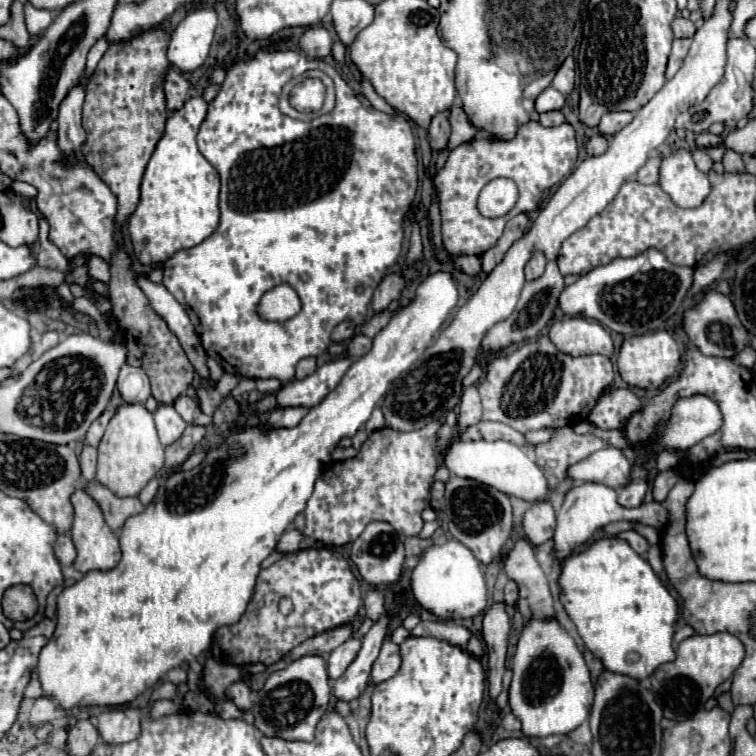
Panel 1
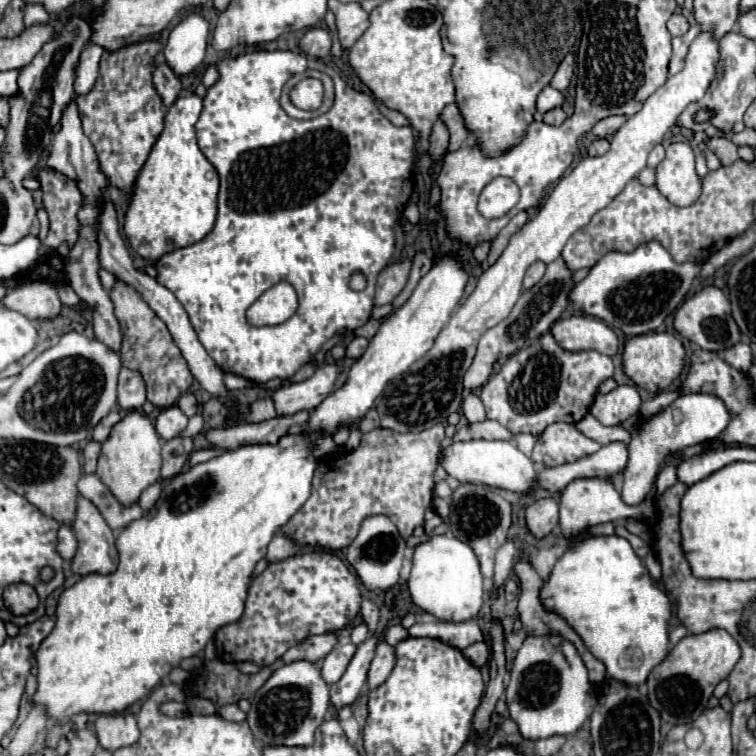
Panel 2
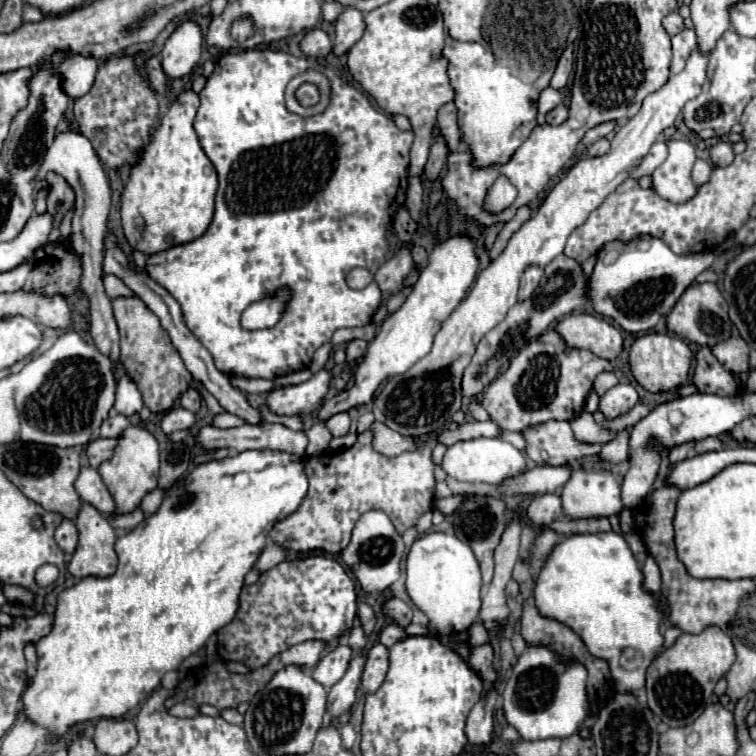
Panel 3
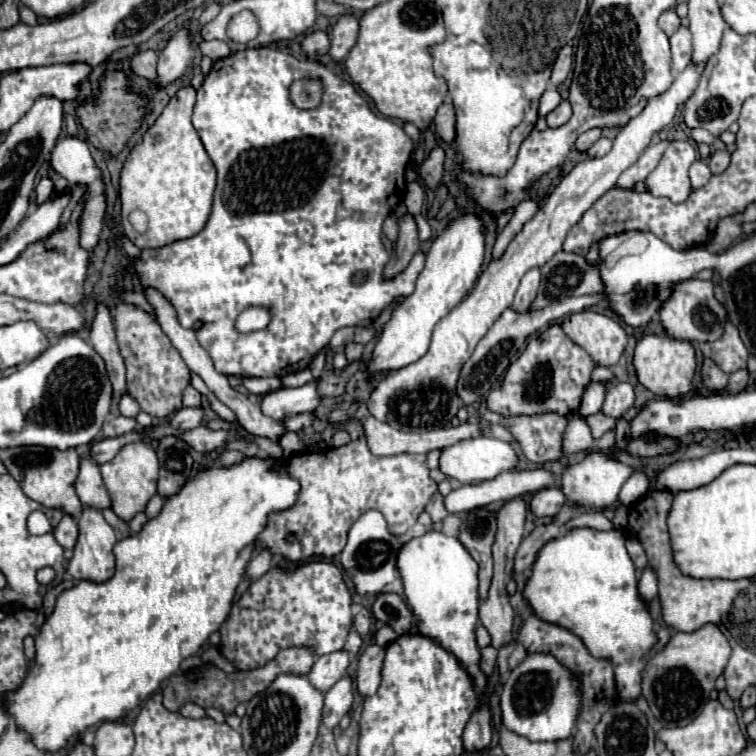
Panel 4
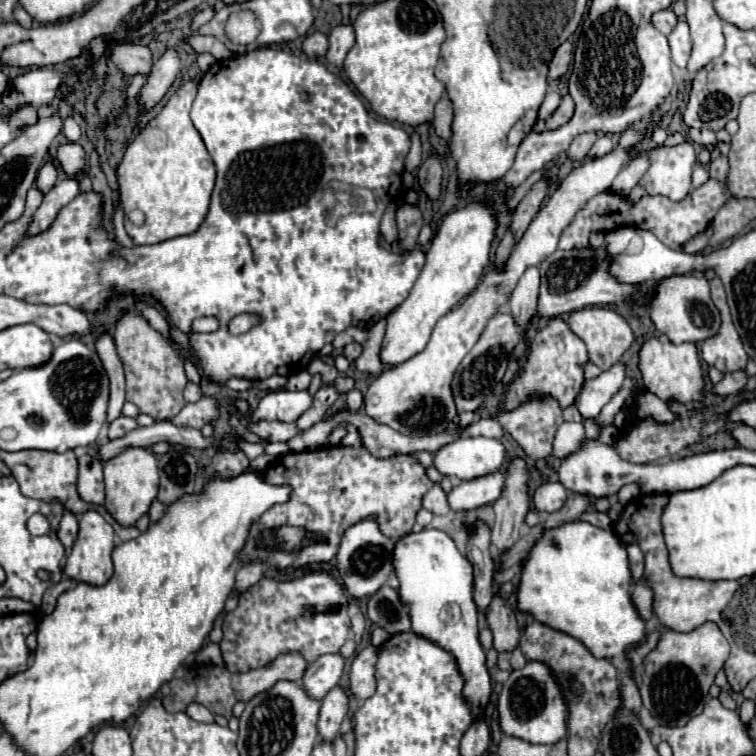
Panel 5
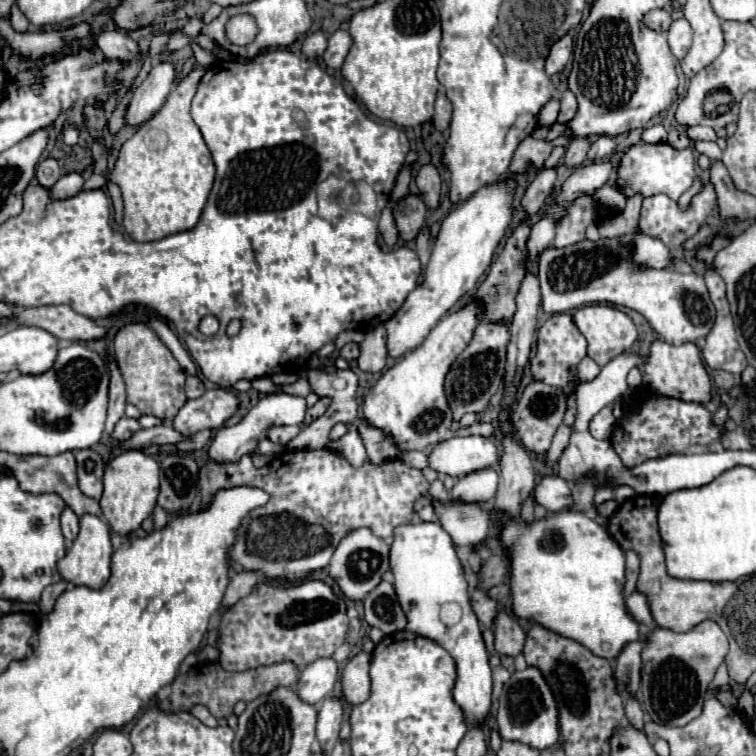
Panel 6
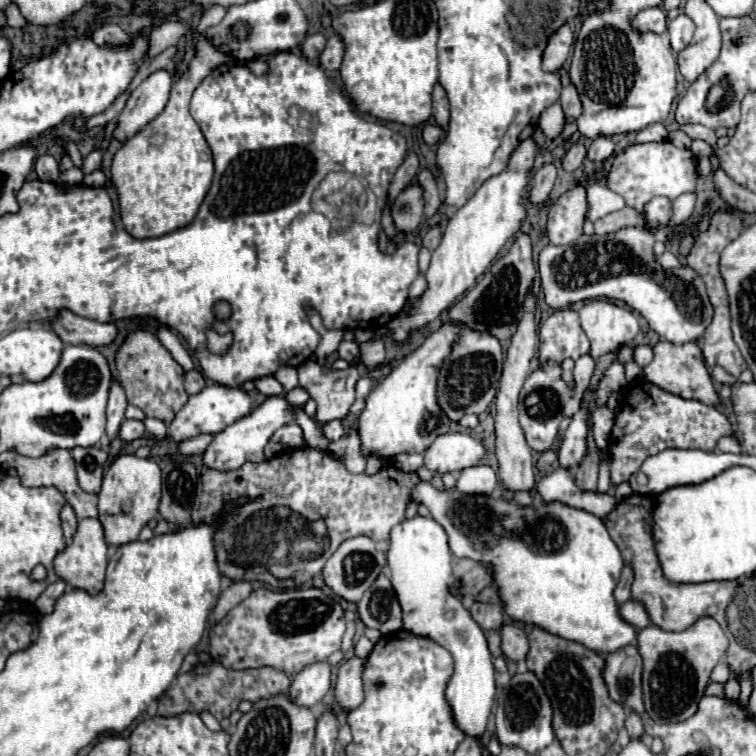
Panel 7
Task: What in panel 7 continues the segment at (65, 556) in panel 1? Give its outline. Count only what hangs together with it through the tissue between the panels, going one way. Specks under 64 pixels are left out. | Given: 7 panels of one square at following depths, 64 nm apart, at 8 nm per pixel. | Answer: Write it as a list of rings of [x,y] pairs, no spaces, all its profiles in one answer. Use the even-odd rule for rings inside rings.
[[[66,504],[60,512],[60,518],[62,518],[62,530],[64,530],[64,538],[66,538],[66,544],[72,542],[74,534],[76,534],[76,528],[78,528],[78,518],[74,514],[74,510]]]

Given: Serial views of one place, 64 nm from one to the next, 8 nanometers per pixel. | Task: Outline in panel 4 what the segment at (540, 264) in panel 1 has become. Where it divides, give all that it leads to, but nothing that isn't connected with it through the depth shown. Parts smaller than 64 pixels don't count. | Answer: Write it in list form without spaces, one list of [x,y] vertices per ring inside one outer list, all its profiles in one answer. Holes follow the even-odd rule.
[[[532,268],[522,276],[516,298],[514,298],[514,304],[512,304],[512,308],[516,312],[526,312],[530,302],[536,298],[538,284],[540,284],[540,268]]]

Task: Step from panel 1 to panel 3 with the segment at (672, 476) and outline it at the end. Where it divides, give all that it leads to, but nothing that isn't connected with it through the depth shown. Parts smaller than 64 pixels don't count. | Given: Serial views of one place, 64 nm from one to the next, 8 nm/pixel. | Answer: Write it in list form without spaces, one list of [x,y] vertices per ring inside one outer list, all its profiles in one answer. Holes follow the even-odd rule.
[[[689,442],[686,446],[678,446],[678,448],[674,448],[674,450],[670,450],[670,470],[674,468],[674,464],[678,464],[678,462],[682,462],[684,458],[687,458],[687,455],[690,449],[694,448],[695,443]]]

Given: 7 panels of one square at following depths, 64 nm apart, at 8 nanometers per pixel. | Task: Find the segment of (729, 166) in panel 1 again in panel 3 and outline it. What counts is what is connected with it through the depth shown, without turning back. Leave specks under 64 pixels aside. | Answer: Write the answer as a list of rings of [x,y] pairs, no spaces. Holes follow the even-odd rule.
[[[716,142],[712,148],[710,148],[710,158],[716,166],[728,166],[732,160],[734,160],[734,150],[732,150],[732,142]]]

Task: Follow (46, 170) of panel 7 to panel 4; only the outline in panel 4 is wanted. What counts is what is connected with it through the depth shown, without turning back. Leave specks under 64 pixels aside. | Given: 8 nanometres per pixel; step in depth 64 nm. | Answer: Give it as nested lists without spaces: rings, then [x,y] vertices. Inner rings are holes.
[[[42,178],[42,180],[38,182],[38,186],[36,186],[36,204],[38,204],[38,206],[44,204],[44,202],[48,200],[48,196],[52,196],[52,192],[54,192],[52,180],[50,180],[50,178]]]

